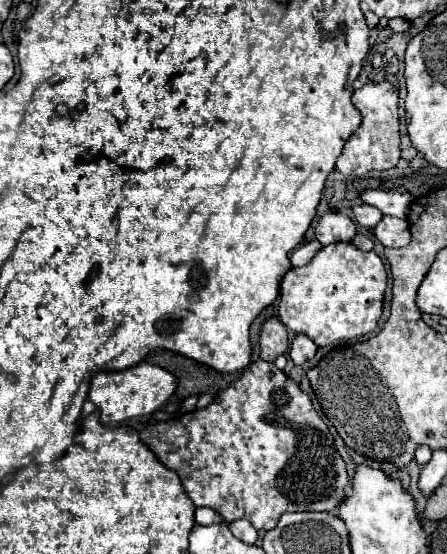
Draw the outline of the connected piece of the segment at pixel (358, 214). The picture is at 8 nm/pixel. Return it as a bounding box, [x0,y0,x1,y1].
[354,205,382,227]

